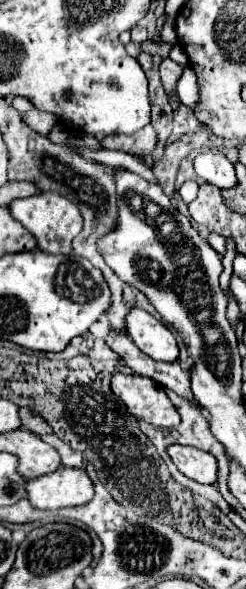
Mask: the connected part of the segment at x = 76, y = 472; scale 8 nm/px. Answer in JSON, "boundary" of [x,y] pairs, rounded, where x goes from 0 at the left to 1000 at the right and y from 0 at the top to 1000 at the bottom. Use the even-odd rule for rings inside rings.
{"boundary":[[[260,795],[106,818],[114,852],[154,866],[325,859],[374,849],[382,825],[341,795]]]}

